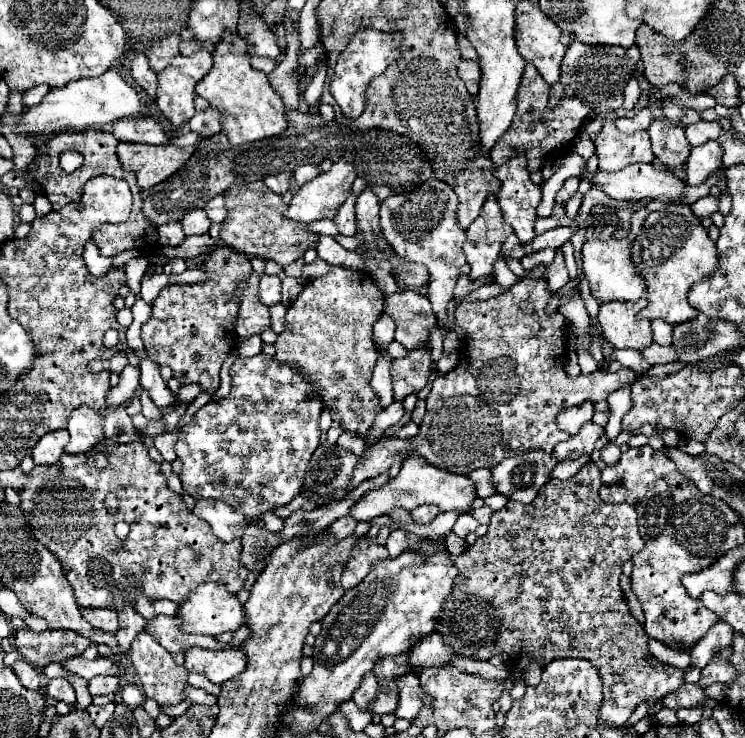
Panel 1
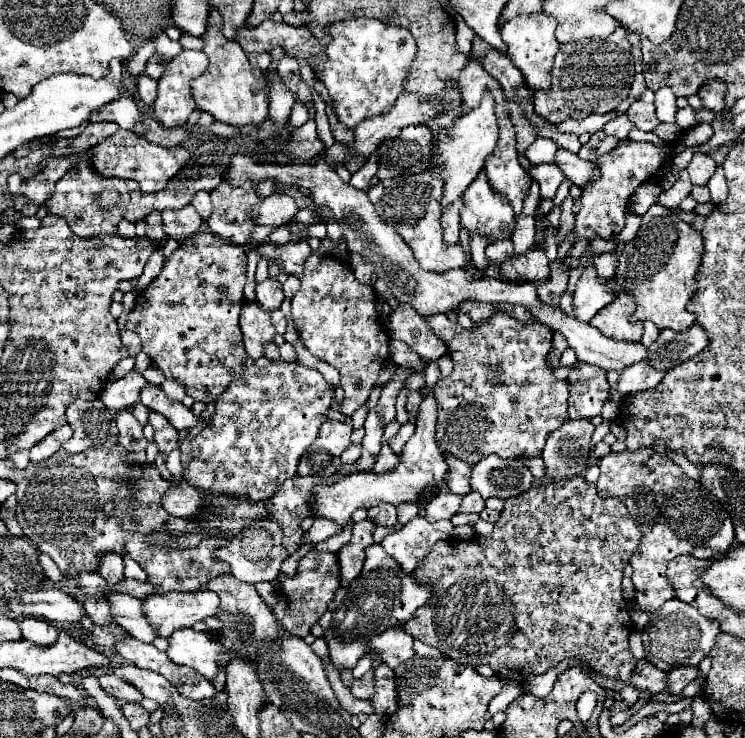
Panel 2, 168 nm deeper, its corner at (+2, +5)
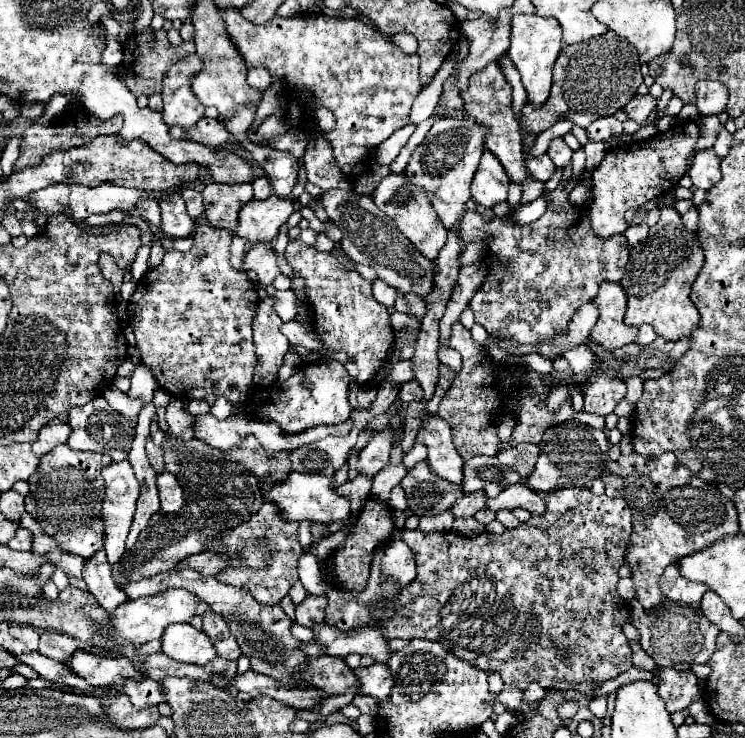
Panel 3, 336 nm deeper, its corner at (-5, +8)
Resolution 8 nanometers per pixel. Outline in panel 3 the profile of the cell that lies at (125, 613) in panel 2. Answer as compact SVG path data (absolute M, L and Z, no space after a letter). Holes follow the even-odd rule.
M99 550L97 554L93 554L87 560L87 564L83 568L83 580L87 582L89 592L97 598L97 602L107 612L117 610L117 606L121 606L129 600L127 594L121 588L117 588L117 584L113 582L111 566L105 558L105 550Z

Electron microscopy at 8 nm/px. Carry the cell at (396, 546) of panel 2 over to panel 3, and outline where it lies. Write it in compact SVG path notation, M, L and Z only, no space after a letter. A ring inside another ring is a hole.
M391 540L385 546L383 574L395 578L401 586L407 586L415 580L415 556L413 550L403 540Z

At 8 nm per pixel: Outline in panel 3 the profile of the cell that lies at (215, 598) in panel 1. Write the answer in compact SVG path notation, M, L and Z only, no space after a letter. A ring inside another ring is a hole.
M173 588L165 590L165 594L153 594L137 600L127 600L111 614L111 626L113 626L113 638L119 642L133 642L133 644L145 644L149 640L161 638L165 628L173 622L191 622L197 610L199 598L195 594L189 594L187 590Z

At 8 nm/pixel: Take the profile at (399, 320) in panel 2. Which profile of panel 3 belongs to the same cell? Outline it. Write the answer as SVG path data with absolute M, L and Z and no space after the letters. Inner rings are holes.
M439 348L439 360L447 366L453 366L455 372L461 370L461 354L453 348Z

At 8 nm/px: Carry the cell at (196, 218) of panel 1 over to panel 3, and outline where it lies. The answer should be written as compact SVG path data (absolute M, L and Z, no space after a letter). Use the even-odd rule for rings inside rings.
M179 194L161 198L161 232L167 238L187 238L195 230L195 218L189 218L185 200Z

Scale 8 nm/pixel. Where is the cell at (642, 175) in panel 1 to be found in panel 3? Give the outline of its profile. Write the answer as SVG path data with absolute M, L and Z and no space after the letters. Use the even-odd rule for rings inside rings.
M555 138L547 150L547 156L553 160L557 168L565 168L567 164L571 164L573 150L563 142L563 138Z

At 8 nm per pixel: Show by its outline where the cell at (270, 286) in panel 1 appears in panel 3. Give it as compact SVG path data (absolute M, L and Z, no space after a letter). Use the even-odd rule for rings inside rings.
M289 288L289 290L277 290L273 294L273 310L283 318L283 320L293 320L295 318L295 292Z

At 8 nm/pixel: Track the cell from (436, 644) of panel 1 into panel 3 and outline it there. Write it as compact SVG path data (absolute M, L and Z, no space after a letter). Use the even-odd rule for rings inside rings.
M325 622L313 626L317 644L323 646L325 654L345 658L349 654L369 654L377 662L387 662L393 656L389 648L389 638L385 638L377 628L359 628L351 632L341 632Z

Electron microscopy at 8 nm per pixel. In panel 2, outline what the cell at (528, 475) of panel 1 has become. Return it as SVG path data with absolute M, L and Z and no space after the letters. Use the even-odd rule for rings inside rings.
M484 457L472 467L470 487L484 499L508 499L528 491L532 481L532 473L518 459Z

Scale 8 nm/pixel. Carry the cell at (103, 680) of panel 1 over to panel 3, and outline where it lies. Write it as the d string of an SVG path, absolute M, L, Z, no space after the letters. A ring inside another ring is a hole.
M129 678L129 682L123 684L123 692L131 698L133 706L137 708L147 708L147 706L155 706L163 702L161 684L149 678L143 682L133 682L133 678Z

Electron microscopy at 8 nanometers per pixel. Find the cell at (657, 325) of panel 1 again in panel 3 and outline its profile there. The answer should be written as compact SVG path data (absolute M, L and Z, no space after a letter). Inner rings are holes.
M643 324L643 326L639 326L639 336L637 336L637 344L643 344L643 346L647 346L647 344L651 344L653 340L657 338L657 332L651 328L651 326L647 326L647 324Z

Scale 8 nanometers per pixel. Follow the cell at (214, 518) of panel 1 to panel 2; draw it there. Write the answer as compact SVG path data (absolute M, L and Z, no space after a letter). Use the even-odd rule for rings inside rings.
M182 481L178 487L170 487L162 495L162 507L174 517L194 517L202 507L200 491Z

